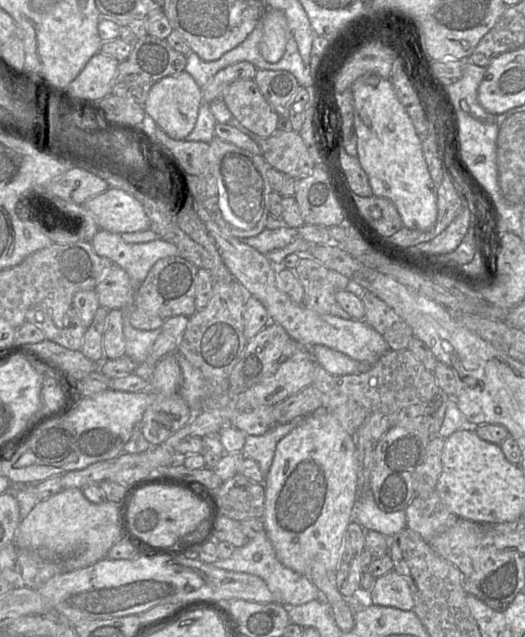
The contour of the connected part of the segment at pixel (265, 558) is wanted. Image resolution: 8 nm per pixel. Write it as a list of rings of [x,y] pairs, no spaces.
[[[265,531],[249,539],[244,546],[236,548],[229,558],[217,560],[212,565],[227,571],[244,572],[261,577],[277,597],[277,602],[271,603],[296,606],[320,598],[319,590],[308,577],[293,571],[278,560],[275,548]]]

